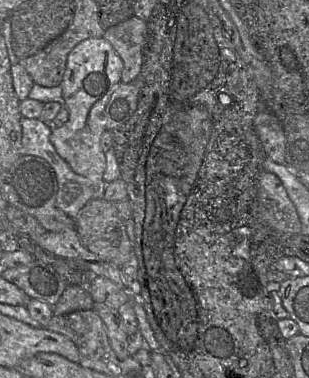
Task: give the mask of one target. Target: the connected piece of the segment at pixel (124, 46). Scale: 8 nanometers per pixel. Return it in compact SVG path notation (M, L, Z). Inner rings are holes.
M132 16L124 22L105 29L106 39L123 62L120 83L133 83L138 77L147 38L146 21Z

